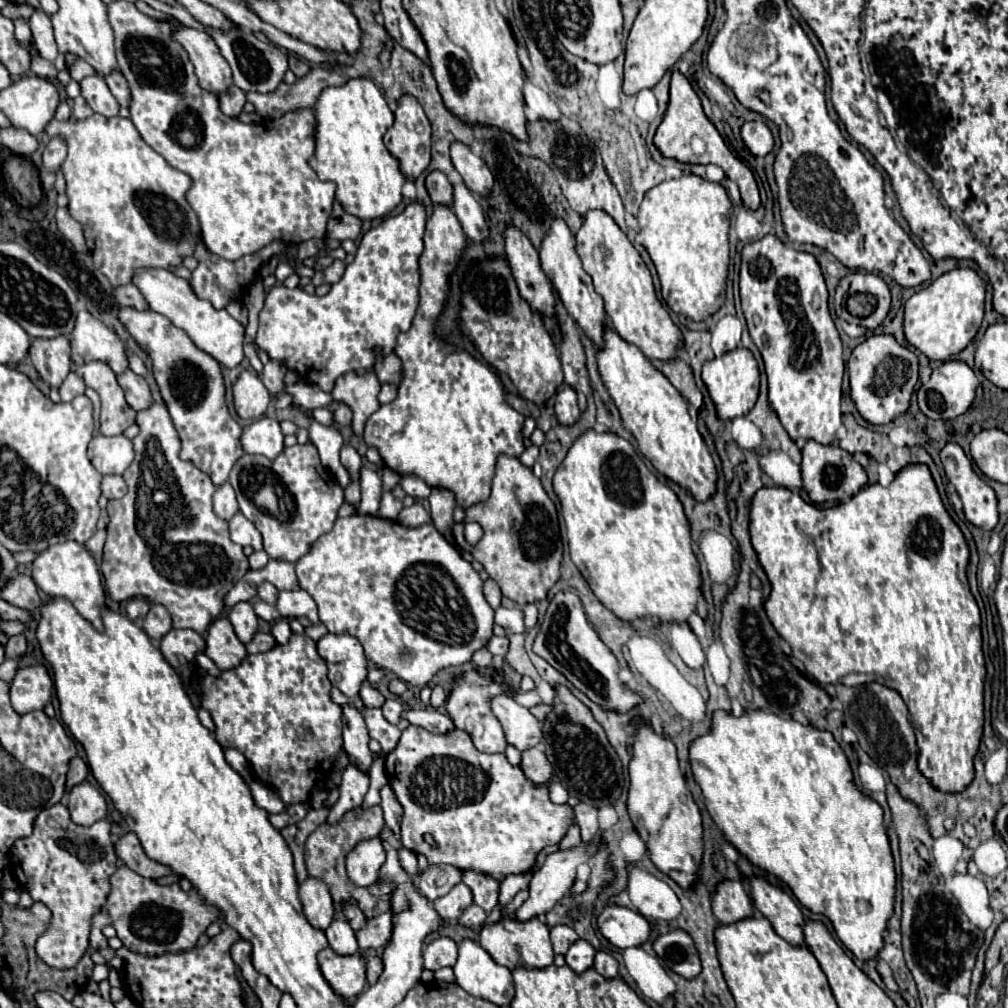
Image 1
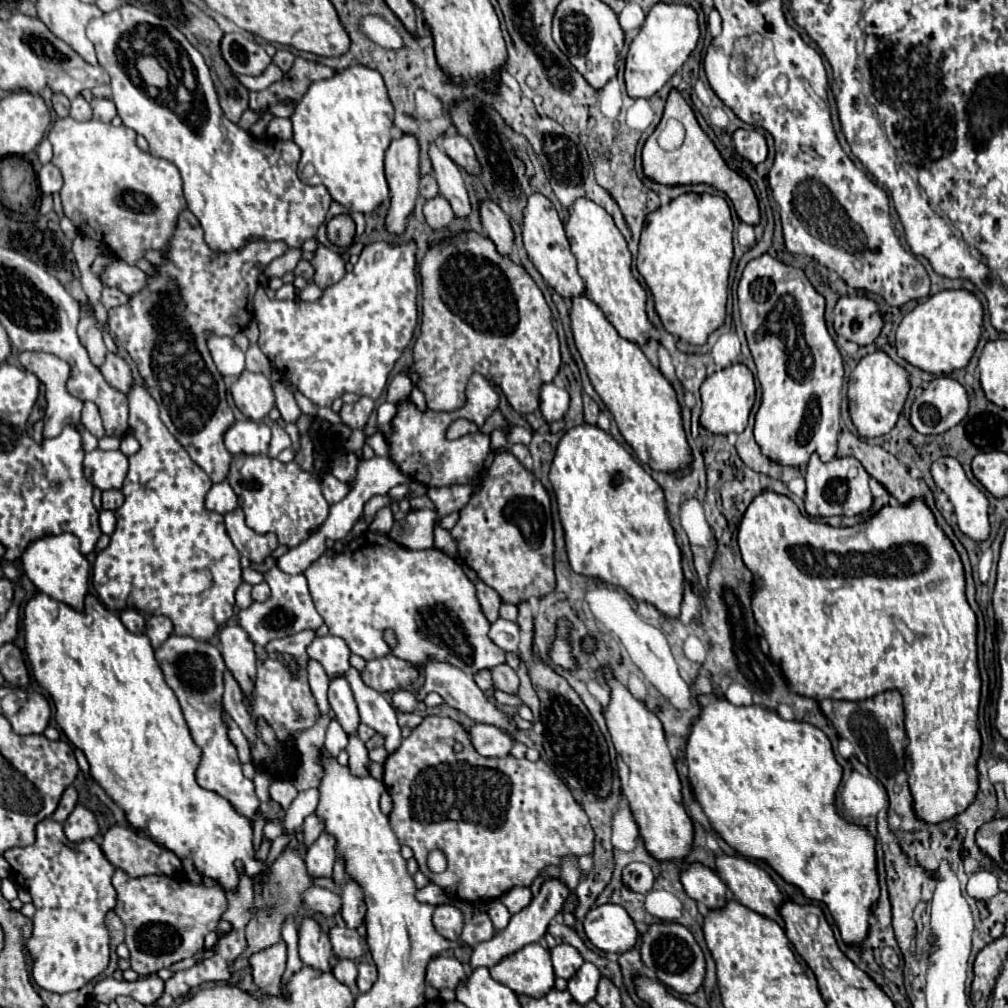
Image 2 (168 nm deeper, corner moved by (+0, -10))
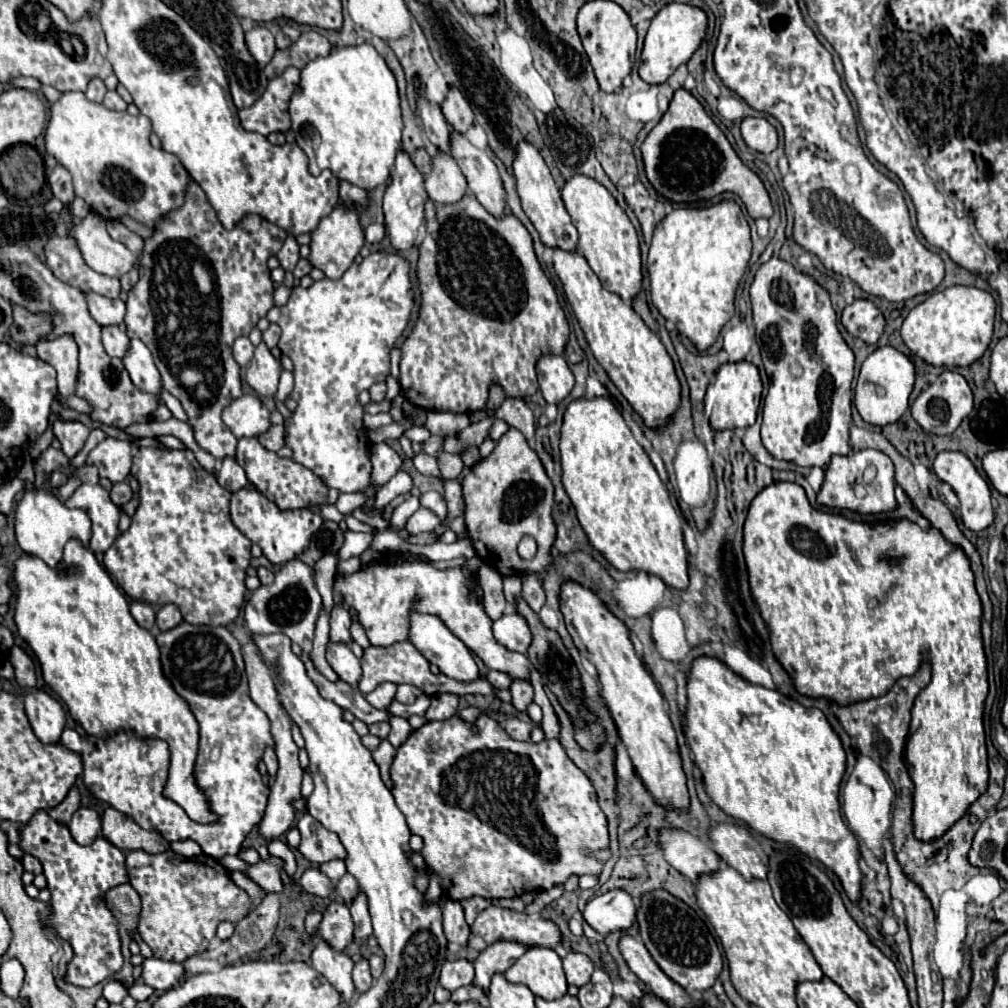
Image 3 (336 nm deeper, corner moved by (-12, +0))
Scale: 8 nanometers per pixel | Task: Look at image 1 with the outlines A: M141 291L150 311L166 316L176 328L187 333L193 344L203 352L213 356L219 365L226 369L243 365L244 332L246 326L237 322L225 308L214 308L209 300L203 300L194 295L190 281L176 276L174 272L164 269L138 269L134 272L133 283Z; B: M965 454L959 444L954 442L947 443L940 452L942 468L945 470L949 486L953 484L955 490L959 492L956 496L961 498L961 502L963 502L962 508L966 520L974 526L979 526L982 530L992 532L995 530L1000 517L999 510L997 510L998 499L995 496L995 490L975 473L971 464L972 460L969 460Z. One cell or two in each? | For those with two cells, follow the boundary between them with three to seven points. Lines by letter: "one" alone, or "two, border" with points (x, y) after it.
A: one
B: one

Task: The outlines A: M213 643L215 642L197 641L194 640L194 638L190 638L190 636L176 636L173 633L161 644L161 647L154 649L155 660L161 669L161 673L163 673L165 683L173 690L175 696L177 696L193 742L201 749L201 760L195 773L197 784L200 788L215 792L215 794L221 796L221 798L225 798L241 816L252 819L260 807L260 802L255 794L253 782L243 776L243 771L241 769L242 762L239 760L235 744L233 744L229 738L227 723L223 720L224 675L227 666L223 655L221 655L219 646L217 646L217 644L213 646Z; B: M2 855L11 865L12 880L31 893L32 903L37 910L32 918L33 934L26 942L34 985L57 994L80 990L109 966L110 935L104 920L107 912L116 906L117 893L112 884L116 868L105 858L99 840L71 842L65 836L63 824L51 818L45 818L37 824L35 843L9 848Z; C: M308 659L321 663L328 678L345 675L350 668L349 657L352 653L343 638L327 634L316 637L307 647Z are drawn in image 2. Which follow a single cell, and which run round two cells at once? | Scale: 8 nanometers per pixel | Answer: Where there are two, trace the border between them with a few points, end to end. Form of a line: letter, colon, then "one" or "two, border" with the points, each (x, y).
A: one
B: one
C: one

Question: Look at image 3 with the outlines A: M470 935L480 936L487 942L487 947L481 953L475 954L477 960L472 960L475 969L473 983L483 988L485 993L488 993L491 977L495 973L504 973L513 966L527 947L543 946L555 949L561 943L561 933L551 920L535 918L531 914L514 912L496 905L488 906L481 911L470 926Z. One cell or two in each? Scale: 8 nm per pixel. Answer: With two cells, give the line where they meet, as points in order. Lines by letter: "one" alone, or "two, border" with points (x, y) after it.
A: two, border (487, 945), (497, 939), (511, 939), (525, 943), (528, 946)

